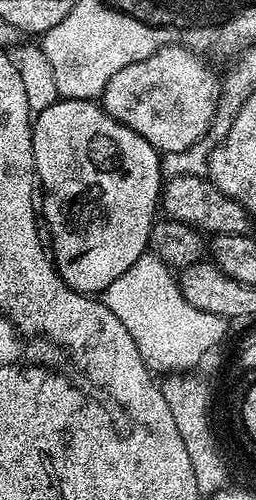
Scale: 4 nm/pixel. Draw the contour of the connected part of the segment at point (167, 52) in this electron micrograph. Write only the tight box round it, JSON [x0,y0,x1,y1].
[100,43,220,154]

